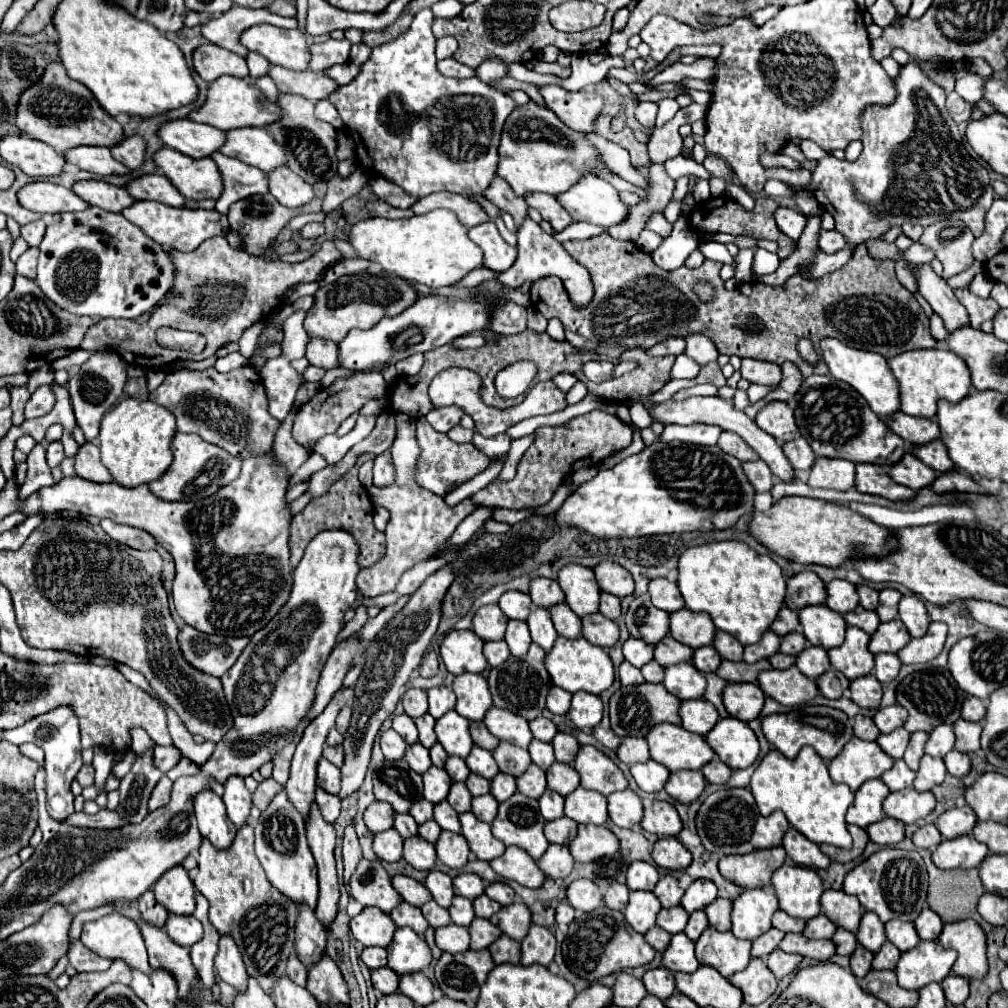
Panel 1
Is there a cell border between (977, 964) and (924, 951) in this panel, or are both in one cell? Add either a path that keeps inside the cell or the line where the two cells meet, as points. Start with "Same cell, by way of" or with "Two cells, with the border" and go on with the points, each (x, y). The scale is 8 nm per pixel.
Two cells, with the border (938, 941), (939, 944), (943, 946), (943, 948), (956, 950), (956, 953), (958, 954), (957, 959), (955, 960), (955, 963), (952, 967), (952, 973)

